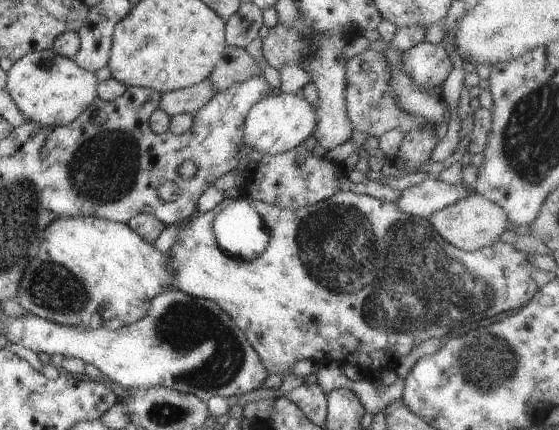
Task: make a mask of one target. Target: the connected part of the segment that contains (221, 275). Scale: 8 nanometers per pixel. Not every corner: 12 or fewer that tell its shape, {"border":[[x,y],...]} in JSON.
{"border":[[342,190],[253,260],[181,222],[172,289],[267,374],[395,370],[538,291],[527,253],[447,244]]}

